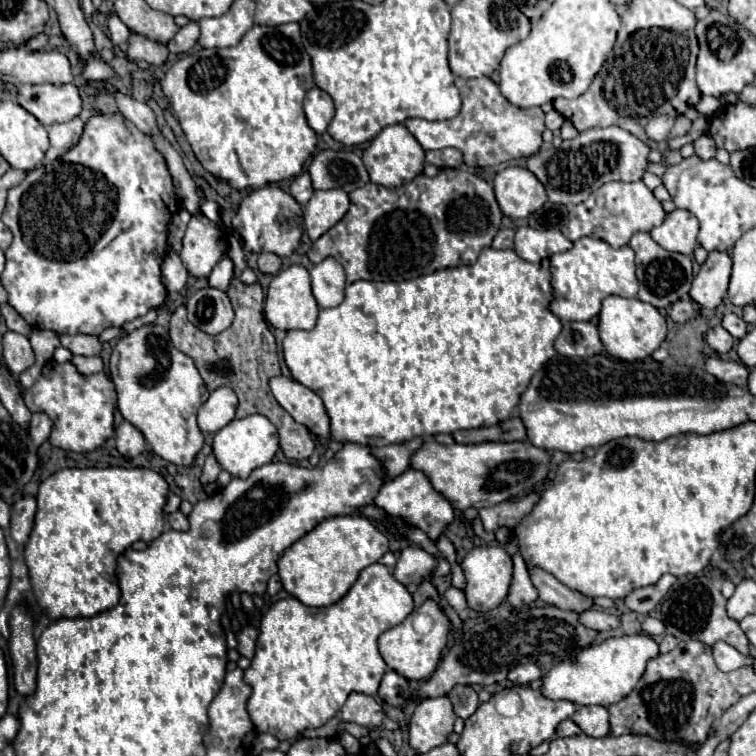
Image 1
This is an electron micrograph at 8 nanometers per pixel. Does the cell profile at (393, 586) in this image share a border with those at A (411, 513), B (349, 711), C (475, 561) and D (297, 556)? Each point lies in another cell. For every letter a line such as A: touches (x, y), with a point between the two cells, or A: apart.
A: apart
B: touches (350, 694)
C: apart
D: touches (335, 601)

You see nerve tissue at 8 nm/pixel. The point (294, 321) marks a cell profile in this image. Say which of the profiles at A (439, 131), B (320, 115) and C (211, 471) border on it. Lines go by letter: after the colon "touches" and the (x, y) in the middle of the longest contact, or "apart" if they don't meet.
A: apart
B: apart
C: apart

